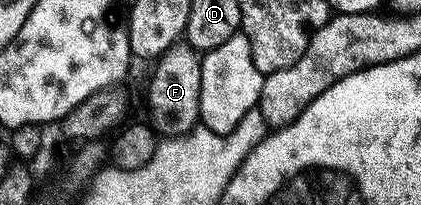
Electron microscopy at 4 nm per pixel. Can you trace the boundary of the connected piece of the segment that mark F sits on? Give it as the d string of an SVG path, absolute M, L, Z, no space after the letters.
M178 42L164 51L160 58L156 59L156 68L149 82L149 106L151 108L152 125L162 137L177 137L188 134L196 127L200 119L202 70L200 55L192 46L185 42Z

